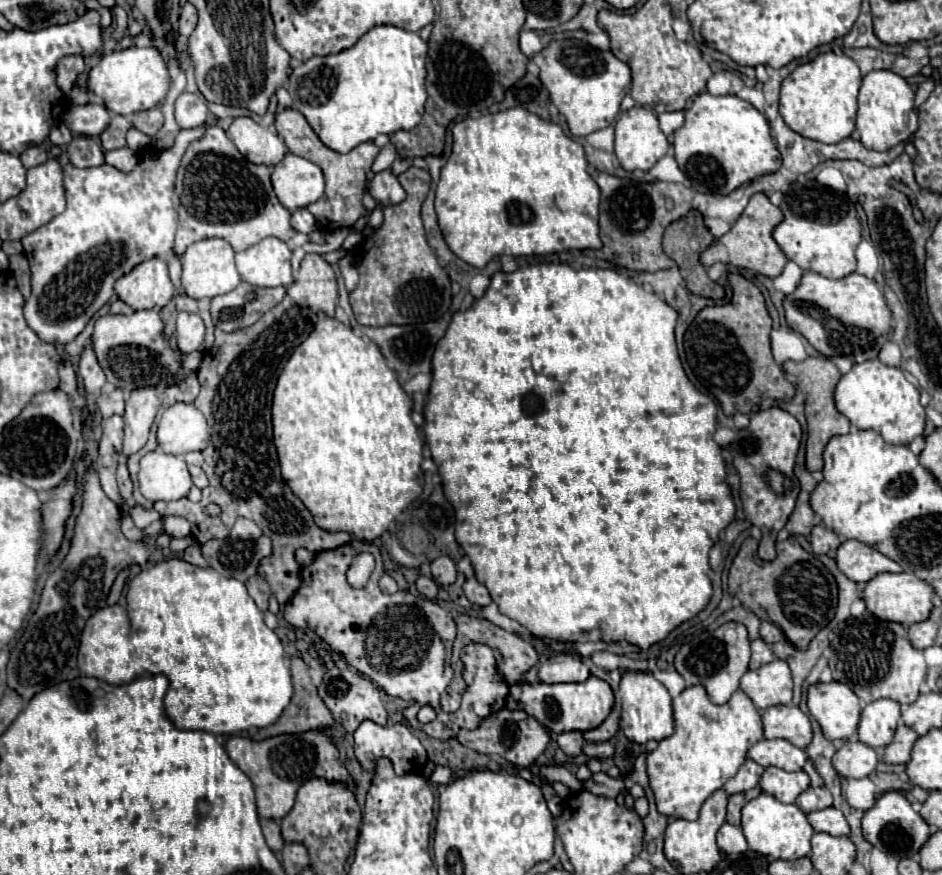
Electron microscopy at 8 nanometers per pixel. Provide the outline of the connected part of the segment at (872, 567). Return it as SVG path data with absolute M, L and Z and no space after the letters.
M844 541L836 551L836 563L838 569L856 583L866 583L884 571L902 571L896 561L860 541Z

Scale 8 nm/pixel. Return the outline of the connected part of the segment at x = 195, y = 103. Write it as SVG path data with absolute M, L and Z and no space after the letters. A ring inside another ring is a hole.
M182 93L182 95L190 97L178 97L174 103L174 117L180 129L202 125L204 121L200 121L200 97L196 97L194 93Z

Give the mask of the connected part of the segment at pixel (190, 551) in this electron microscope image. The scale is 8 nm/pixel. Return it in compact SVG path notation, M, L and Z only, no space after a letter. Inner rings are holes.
M198 543L190 545L190 547L184 551L184 559L186 559L188 563L192 563L192 565L198 565L198 567L206 567L206 565L208 565L206 559L202 557L202 553L200 553L200 545L198 545Z

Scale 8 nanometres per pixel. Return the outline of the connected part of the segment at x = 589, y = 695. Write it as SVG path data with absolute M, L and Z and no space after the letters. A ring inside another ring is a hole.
M590 675L582 683L558 683L558 685L546 685L546 683L536 683L536 685L512 685L510 687L512 697L516 699L518 707L532 715L538 723L542 723L546 729L552 733L564 733L564 731L590 731L596 729L612 711L614 707L614 693L610 685L604 679L598 679Z

